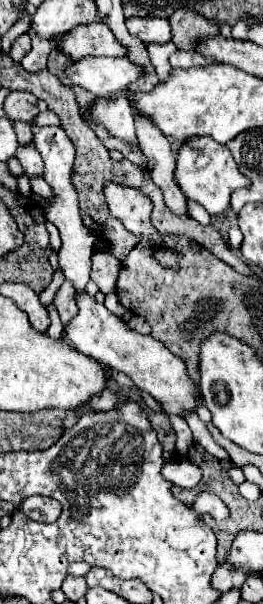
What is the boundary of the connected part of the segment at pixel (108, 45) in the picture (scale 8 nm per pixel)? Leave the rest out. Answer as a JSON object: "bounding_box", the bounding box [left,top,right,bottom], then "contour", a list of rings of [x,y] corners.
{"bounding_box":[59,22,127,60],"contour":[[[103,22],[73,28],[59,40],[63,42],[61,52],[73,60],[81,60],[85,56],[127,56],[127,48],[115,40],[115,34]]]}

